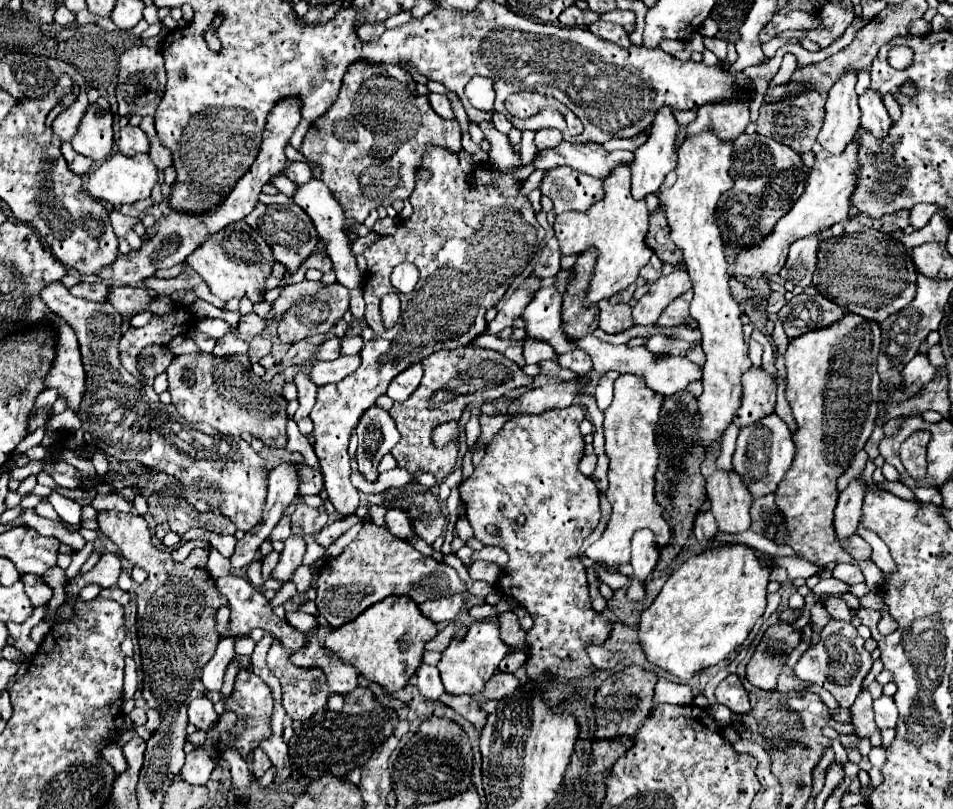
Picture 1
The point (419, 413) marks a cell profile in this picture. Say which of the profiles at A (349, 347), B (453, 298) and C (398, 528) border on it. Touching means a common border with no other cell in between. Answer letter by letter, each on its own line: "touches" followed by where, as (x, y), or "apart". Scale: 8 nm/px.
A: apart
B: touches (444, 349)
C: apart

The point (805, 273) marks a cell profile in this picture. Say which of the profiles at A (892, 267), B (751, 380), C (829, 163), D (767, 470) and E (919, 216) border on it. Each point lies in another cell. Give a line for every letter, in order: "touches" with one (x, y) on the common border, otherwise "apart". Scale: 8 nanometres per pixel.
A: touches (816, 259)
B: apart
C: touches (795, 241)
D: apart
E: apart

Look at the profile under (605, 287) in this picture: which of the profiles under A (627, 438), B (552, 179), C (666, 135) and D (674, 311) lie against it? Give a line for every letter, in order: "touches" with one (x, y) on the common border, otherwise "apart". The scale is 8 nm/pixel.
A: apart
B: touches (590, 205)
C: touches (630, 186)
D: apart

